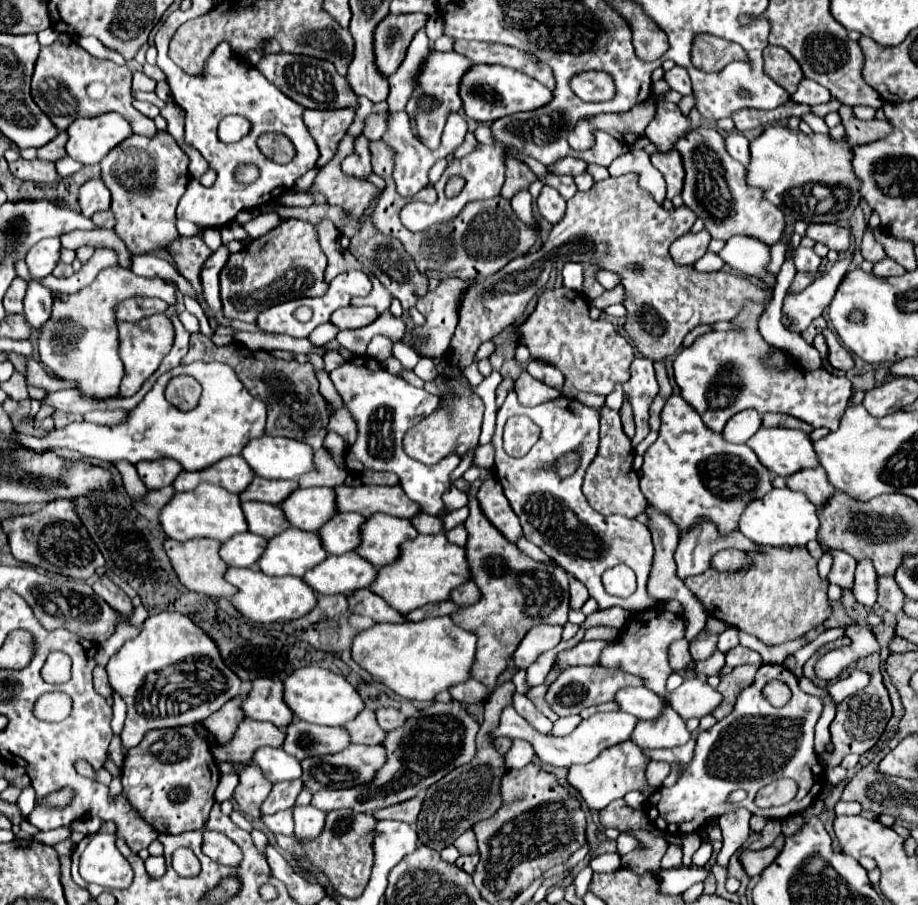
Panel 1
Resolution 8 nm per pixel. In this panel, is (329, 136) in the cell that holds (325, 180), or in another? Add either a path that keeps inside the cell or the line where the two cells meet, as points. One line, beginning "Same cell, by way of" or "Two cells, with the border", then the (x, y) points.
Two cells, with the border (320, 169), (323, 168), (323, 166), (326, 166), (334, 158), (338, 150), (339, 143), (347, 133)

